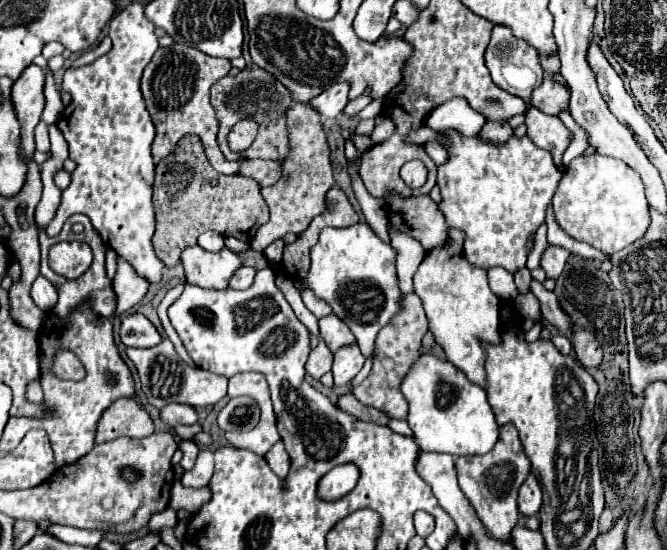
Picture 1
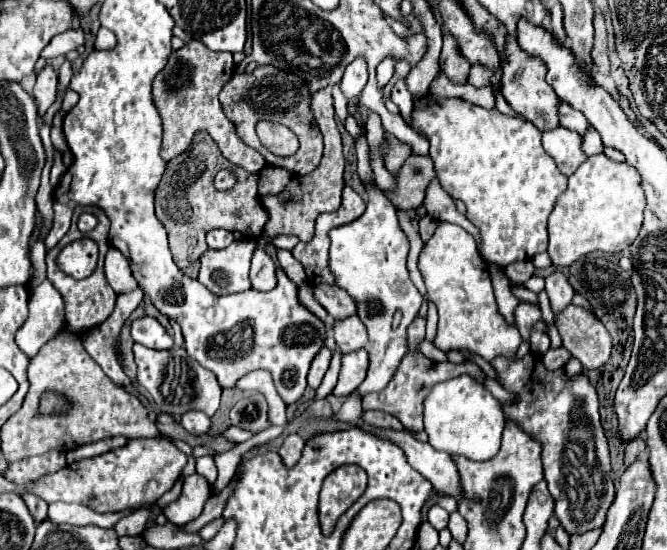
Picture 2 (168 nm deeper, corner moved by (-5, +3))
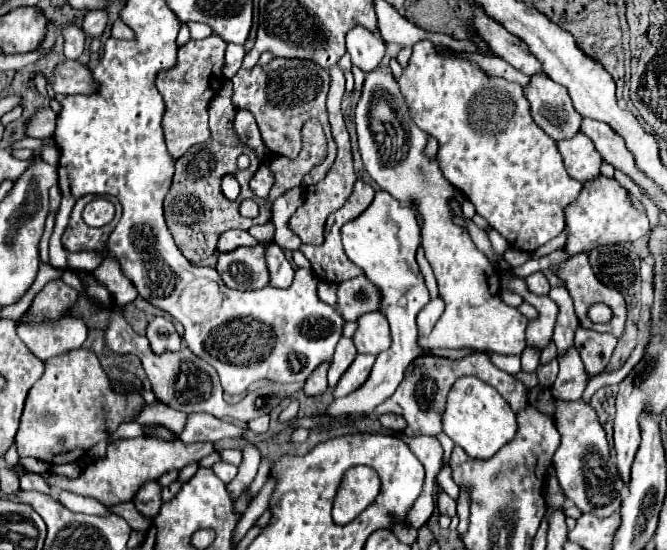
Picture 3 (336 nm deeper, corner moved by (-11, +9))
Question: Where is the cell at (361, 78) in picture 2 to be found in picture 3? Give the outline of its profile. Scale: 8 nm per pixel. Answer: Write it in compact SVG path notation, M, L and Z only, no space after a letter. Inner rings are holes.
M357 25L351 29L351 33L347 33L345 39L347 53L351 55L351 61L357 67L361 67L365 73L379 67L379 61L385 55L385 41L377 33Z

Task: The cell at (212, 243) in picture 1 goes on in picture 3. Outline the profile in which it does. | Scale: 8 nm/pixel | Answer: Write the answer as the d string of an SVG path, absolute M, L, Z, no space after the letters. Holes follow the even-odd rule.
M227 231L219 237L219 251L221 253L229 253L235 251L237 247L255 247L257 241L247 233L247 231Z

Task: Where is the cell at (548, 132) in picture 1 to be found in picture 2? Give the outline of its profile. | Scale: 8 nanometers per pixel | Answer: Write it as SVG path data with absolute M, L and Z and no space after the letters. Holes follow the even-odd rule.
M565 127L543 131L543 149L555 159L559 171L567 177L573 175L587 159L587 155L581 151L581 135Z

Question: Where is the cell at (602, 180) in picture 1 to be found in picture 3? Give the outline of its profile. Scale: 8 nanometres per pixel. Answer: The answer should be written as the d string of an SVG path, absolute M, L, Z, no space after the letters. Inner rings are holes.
M599 177L597 183L583 185L579 199L567 207L565 221L569 227L569 237L567 237L565 247L547 257L533 259L533 261L523 263L521 267L511 269L511 275L525 279L527 275L531 275L535 271L547 269L547 265L551 265L551 261L559 261L559 257L563 257L563 253L583 253L583 251L595 249L597 245L607 245L607 243L633 243L639 237L643 237L645 233L649 233L649 229L651 229L647 215L639 213L627 199L627 189L623 189L615 179L607 179L607 177Z

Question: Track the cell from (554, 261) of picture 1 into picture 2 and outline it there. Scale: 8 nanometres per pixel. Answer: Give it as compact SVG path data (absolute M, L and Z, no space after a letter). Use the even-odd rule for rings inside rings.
M557 269L555 273L551 273L545 281L547 281L545 291L547 291L547 295L549 295L551 309L553 309L553 313L559 313L561 309L565 309L565 307L571 303L575 291L573 291L573 287L567 283L567 277L565 277L559 269Z

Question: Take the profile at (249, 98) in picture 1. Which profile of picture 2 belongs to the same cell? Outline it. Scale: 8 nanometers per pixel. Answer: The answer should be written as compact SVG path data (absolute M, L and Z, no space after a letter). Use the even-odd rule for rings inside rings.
M269 65L257 67L255 73L235 73L225 83L225 87L221 89L219 101L221 101L223 113L227 115L227 119L237 129L237 137L241 141L245 141L245 145L257 149L265 157L265 161L269 165L283 167L283 169L287 169L291 173L305 175L305 173L313 171L317 167L317 163L321 161L323 141L321 141L319 129L317 129L315 121L313 121L313 115L309 111L309 89L307 89L307 83L301 77L291 75L287 71L281 71L277 67L269 67ZM263 119L275 121L275 123L283 123L285 127L289 127L299 137L299 149L297 149L295 155L291 155L291 157L277 157L277 155L273 155L271 151L267 151L259 143L255 127ZM315 129L317 129L317 139L313 139Z

